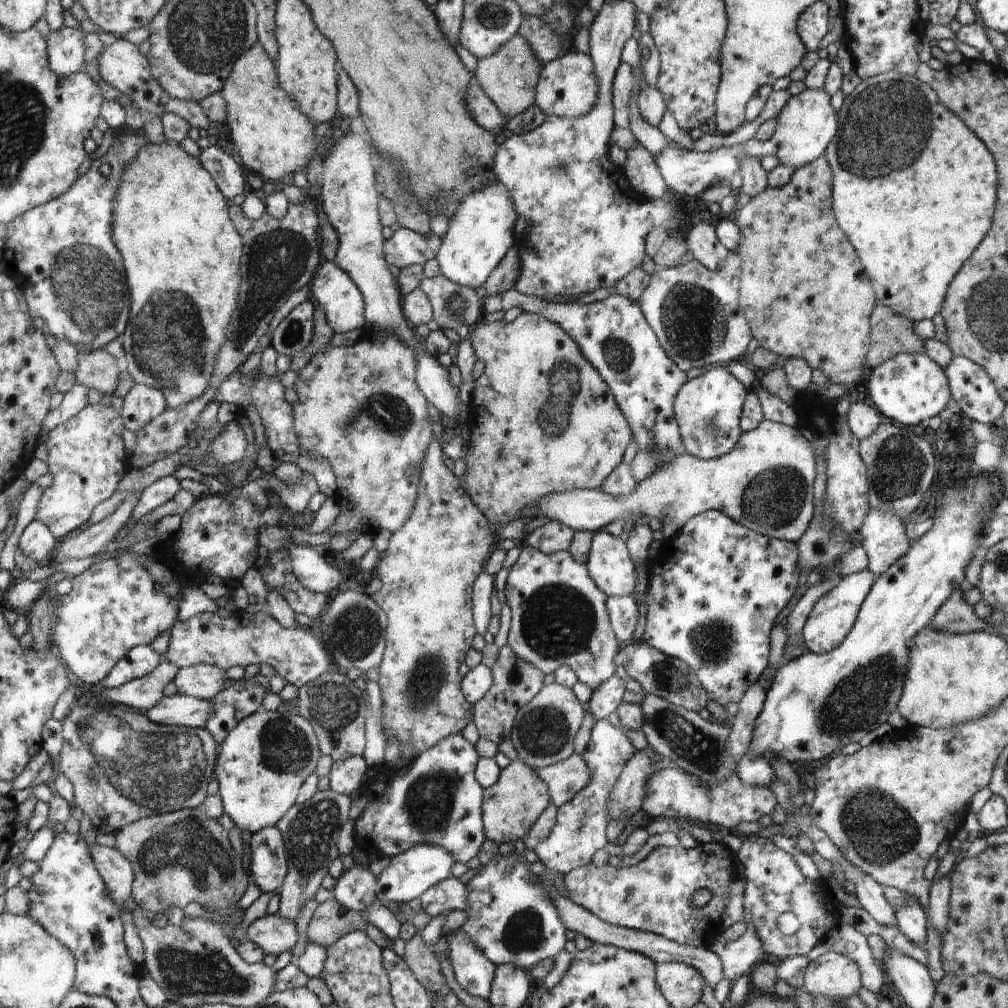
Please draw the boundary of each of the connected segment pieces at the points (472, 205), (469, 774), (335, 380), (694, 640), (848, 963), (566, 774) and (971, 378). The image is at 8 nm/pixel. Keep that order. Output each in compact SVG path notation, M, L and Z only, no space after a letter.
M499 181L466 196L456 214L449 219L448 230L436 255L440 274L458 286L470 286L472 290L482 292L489 276L512 248L512 242L516 242L512 238L514 222L517 222L516 211L509 190Z
M457 734L446 736L436 747L416 756L406 772L384 766L369 767L362 786L365 807L355 820L355 830L360 834L356 838L369 844L367 850L370 854L387 859L403 855L418 844L434 844L451 854L454 861L467 863L478 854L482 842L486 840L482 828L482 786L474 776L478 759L475 746L462 734Z
M372 326L360 329L363 336L352 346L322 346L297 372L298 380L293 385L299 400L293 405L298 448L301 448L301 454L306 452L312 458L326 458L337 482L335 498L339 502L340 514L329 527L334 536L326 544L325 553L345 551L364 532L374 537L378 530L392 533L401 530L413 514L420 495L420 472L412 474L412 468L420 470L434 438L428 420L427 398L416 386L416 348L406 344L400 336L375 330Z
M709 510L689 519L689 522L672 538L666 538L656 546L652 555L646 560L646 568L649 570L649 587L643 597L644 603L648 604L647 620L645 632L640 641L647 643L671 657L676 657L682 662L686 662L692 670L696 671L700 684L706 689L708 698L722 706L724 710L730 703L738 703L745 696L745 692L757 683L758 678L762 678L762 670L768 666L768 642L770 642L770 630L774 626L776 616L786 608L788 600L792 598L796 584L798 584L798 566L796 566L796 546L793 542L770 538L764 534L758 534L753 529L746 528L745 525L738 524L728 514Z
M825 952L809 961L804 973L803 990L813 998L848 998L864 986L857 961L835 952Z
M576 753L558 764L534 770L550 786L550 796L557 807L569 803L581 790L593 783L593 773L590 772L589 765L582 755Z
M954 355L946 368L954 400L972 421L999 423L1006 403L988 373L969 358Z

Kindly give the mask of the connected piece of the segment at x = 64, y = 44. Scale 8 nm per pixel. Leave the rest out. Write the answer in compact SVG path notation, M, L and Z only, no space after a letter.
M62 27L49 35L50 64L60 76L72 76L86 66L86 38L89 33L82 28Z

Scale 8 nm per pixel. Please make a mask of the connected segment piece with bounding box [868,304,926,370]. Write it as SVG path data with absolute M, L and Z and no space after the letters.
M877 304L870 316L870 340L874 352L868 352L872 370L888 358L900 353L924 354L924 341L914 332L913 321L894 314L888 307Z

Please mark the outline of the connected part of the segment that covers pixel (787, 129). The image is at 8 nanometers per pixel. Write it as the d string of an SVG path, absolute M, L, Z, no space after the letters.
M804 88L800 94L789 99L784 110L777 116L772 138L761 142L751 139L741 145L746 148L748 156L759 159L763 156L776 156L780 163L798 169L824 155L838 130L840 121L837 113L832 110L831 95L822 88Z

